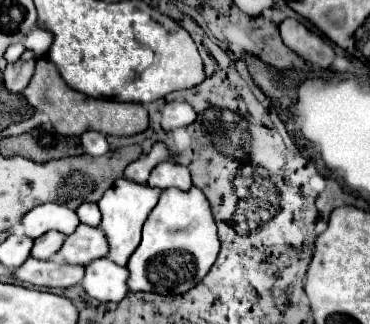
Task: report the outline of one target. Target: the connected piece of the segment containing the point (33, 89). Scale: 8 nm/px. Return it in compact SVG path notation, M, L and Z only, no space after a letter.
M39 58L35 66L35 74L29 86L23 90L27 102L49 116L53 128L61 136L81 136L87 130L95 130L111 136L133 136L145 132L149 126L149 116L143 104L119 104L115 100L93 100L77 90L71 90L63 78L59 78L59 70L47 58Z

